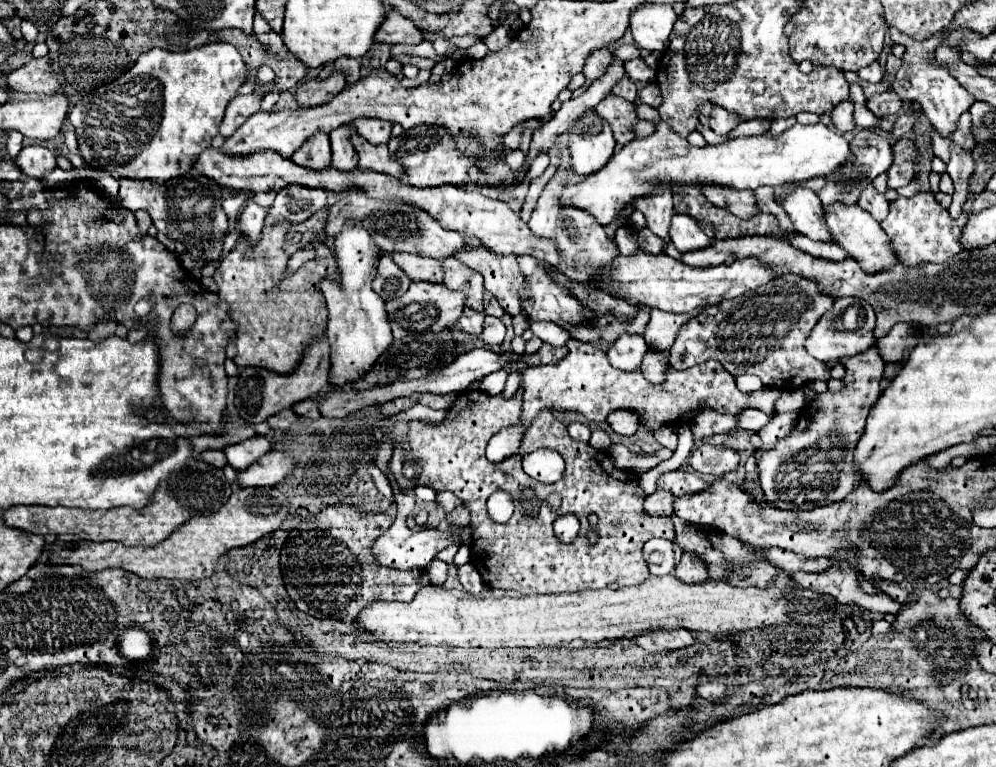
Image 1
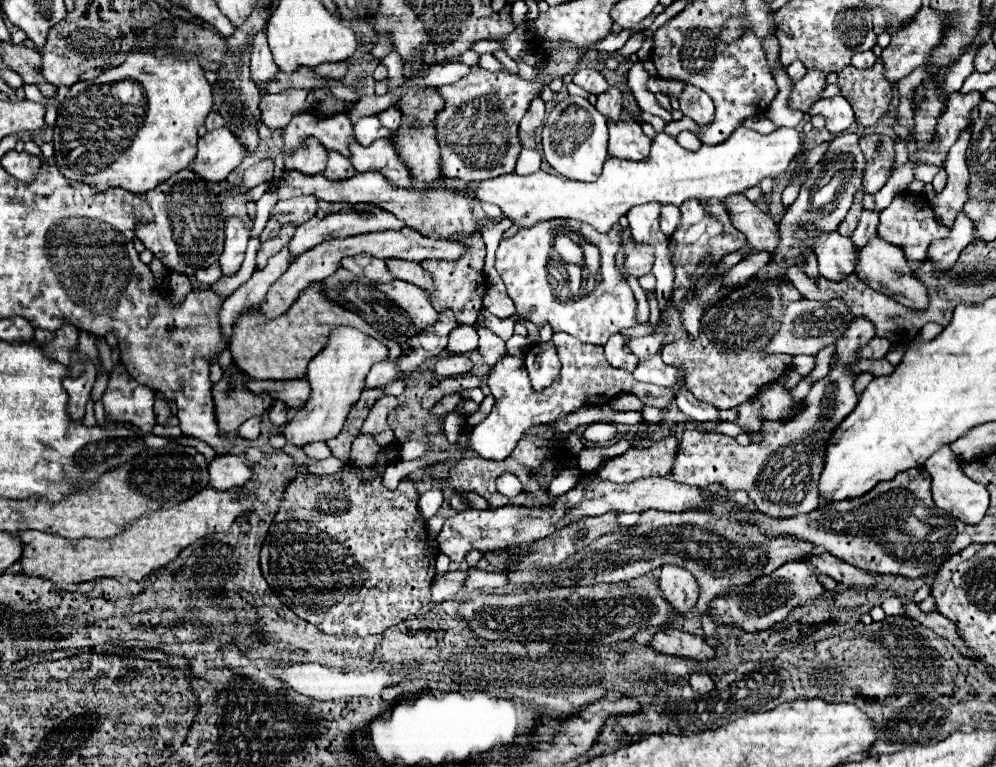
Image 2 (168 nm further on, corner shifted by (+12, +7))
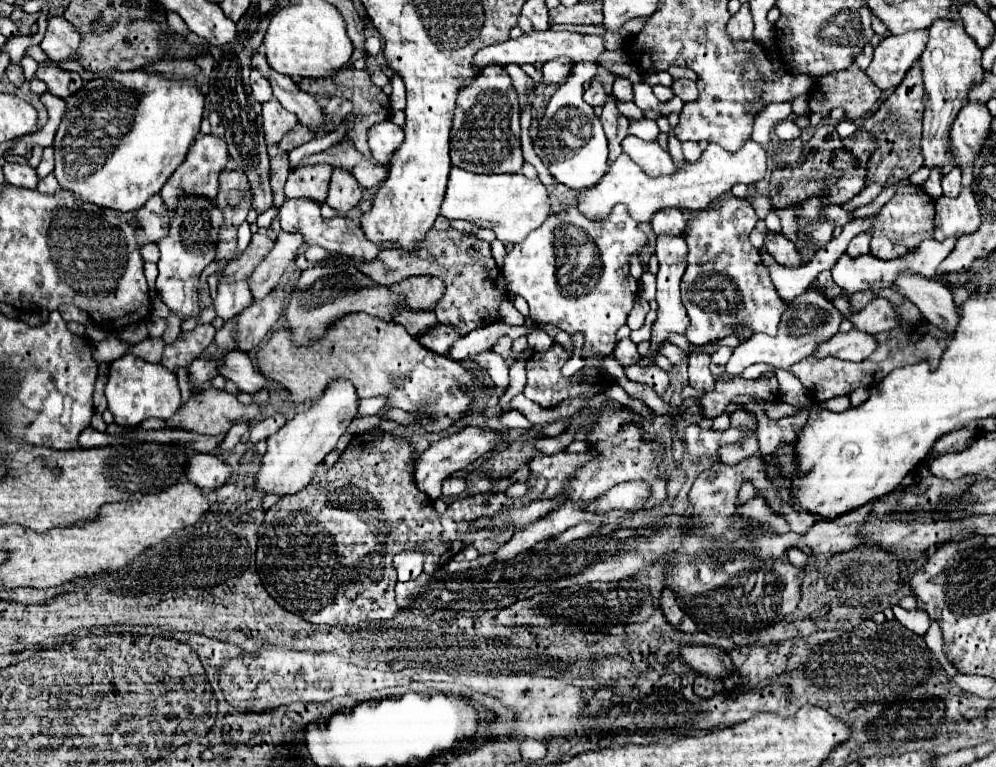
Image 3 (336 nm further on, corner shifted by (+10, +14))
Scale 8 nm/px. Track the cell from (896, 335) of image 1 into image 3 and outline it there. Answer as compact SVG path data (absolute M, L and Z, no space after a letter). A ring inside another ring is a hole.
M852 329L848 333L838 331L828 341L820 343L812 355L818 359L838 357L844 361L864 361L874 349L876 349L876 341L870 333Z

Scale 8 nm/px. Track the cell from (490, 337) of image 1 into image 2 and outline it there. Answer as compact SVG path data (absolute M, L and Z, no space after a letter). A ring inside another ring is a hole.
M476 324L458 326L450 332L450 340L446 346L450 352L470 352L478 348L478 328Z

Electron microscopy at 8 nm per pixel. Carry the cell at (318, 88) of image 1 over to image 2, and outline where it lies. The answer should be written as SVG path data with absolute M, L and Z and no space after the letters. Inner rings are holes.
M288 88L286 92L278 94L264 94L260 102L262 120L268 128L286 128L290 118L294 118L300 112L308 112L316 102L314 90L298 90Z

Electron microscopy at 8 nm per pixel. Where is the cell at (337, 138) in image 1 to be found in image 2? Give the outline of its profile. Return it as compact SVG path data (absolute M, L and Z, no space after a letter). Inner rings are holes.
M330 150L324 172L326 172L326 176L330 176L330 180L342 180L346 176L354 176L354 166L350 164L348 158L344 158L342 154Z

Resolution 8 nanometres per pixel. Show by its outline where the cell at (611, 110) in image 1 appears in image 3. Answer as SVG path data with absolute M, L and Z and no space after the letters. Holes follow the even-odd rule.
M628 135L622 141L622 149L632 157L634 163L642 167L642 171L648 177L660 177L660 175L672 175L676 173L676 165L668 151L664 151L656 141L648 143L638 137Z

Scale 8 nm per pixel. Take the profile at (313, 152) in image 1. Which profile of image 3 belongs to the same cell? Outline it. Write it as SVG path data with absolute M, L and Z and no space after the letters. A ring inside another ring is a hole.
M312 165L296 169L288 175L284 193L288 199L312 199L324 203L328 195L332 167L330 165Z

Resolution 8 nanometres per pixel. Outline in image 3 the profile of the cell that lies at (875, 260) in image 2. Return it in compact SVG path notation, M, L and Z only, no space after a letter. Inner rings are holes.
M902 273L896 281L896 289L920 309L928 323L940 327L948 337L954 337L960 321L960 309L954 305L952 291L946 285L922 275Z

